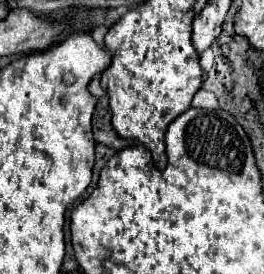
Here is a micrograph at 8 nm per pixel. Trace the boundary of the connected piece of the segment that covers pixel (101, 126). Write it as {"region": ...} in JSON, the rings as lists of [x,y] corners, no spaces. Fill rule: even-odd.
{"region":[[[96,77],[90,81],[88,91],[98,99],[98,105],[96,105],[96,111],[94,111],[94,123],[92,123],[92,131],[94,131],[96,143],[108,145],[108,147],[112,147],[116,151],[126,149],[128,147],[128,141],[122,139],[122,137],[118,137],[118,133],[110,125],[110,115],[112,113],[110,113],[110,105],[108,105],[108,95],[100,87],[100,81]]]}

